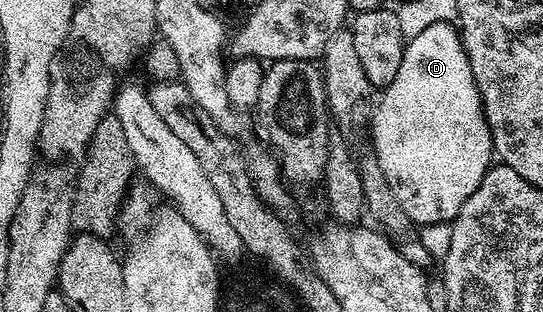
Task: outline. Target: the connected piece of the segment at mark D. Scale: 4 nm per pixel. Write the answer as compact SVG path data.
M439 22L438 24L430 24L430 28L426 28L426 32L420 32L418 36L407 39L404 55L402 56L402 65L398 68L398 76L394 76L394 80L388 86L383 87L381 94L384 95L381 96L380 103L376 106L376 115L372 118L373 148L371 149L374 151L382 171L386 174L390 191L398 198L398 203L402 206L402 212L406 212L410 222L417 227L438 224L439 222L451 223L452 219L458 216L462 204L466 204L466 200L470 200L470 196L474 196L478 184L482 184L486 172L494 162L492 133L488 127L488 122L484 119L480 93L476 87L474 76L470 72L470 60L466 56L464 45L460 42L459 29L448 22Z

